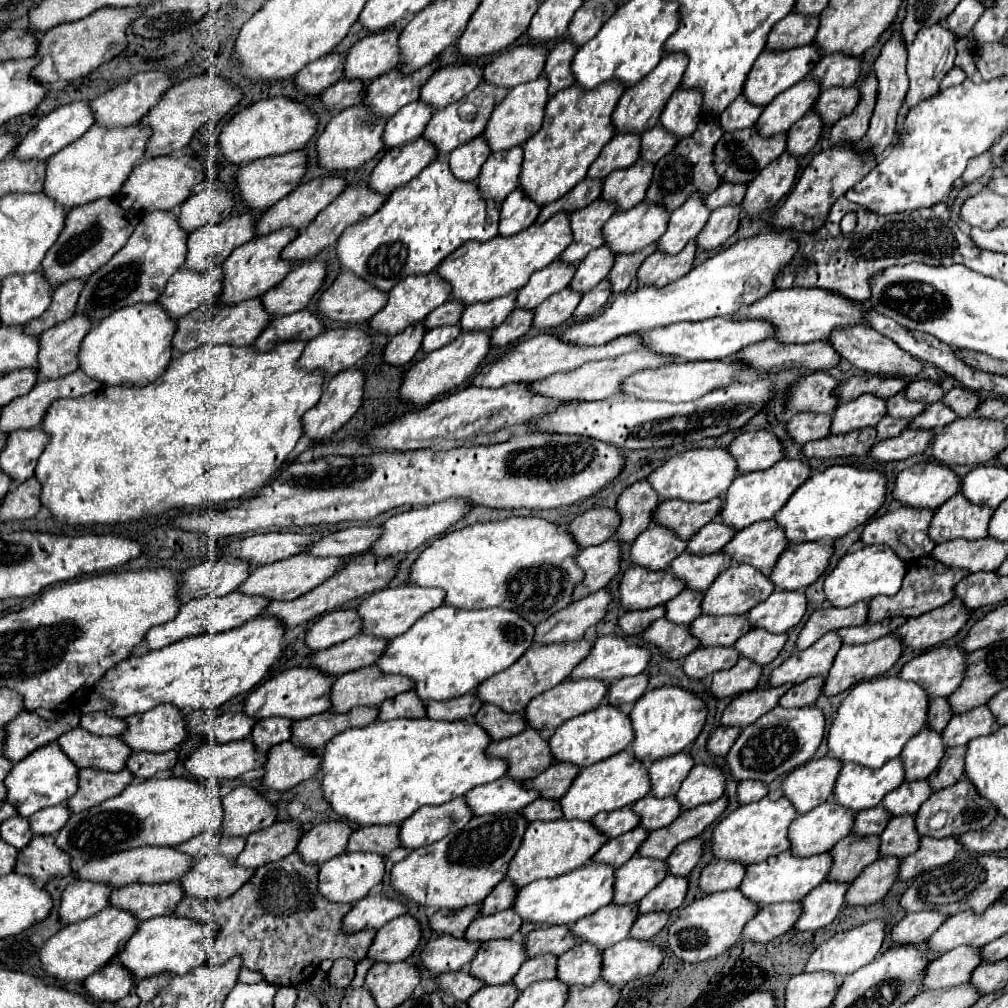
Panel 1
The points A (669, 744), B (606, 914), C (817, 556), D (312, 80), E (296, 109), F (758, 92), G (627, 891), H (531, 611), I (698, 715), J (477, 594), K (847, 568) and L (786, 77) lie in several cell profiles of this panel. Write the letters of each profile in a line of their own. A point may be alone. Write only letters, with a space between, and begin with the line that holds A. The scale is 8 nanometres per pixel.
A I
B
C
D
E
F L
G
H J
K

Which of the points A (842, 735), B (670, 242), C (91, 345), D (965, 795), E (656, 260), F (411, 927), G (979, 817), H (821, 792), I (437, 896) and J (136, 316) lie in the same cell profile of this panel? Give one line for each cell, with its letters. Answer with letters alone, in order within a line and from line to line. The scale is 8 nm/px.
A
B
C J
D G
E
F
H
I

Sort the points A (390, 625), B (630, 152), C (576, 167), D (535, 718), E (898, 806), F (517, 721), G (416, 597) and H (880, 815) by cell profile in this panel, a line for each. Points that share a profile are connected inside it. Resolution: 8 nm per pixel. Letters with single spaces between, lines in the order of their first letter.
A G
B
C
D
E
F
H

